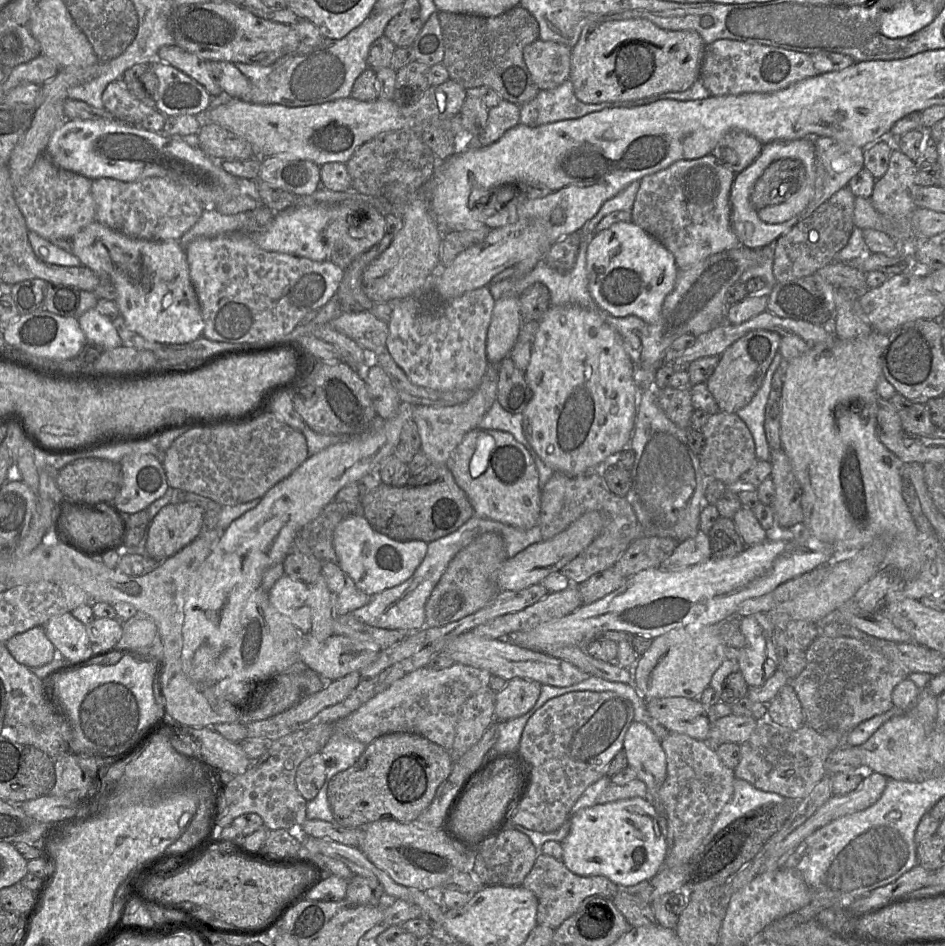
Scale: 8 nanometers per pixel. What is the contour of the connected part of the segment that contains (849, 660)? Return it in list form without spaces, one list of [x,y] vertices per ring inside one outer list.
[[[819,635],[806,649],[805,654],[805,668],[790,682],[802,705],[805,724],[817,731],[831,729],[847,733],[862,722],[889,711],[893,708],[893,689],[908,676],[907,671],[899,664],[869,644],[852,637]]]

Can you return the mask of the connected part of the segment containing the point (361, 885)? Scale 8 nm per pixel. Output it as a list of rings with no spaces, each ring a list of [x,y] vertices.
[[[354,875],[347,886],[346,899],[360,905],[389,906],[396,899],[391,898],[376,881]]]

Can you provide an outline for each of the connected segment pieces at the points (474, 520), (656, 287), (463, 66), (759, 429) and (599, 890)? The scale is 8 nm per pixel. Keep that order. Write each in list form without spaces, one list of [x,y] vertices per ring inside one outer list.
[[[473,515],[455,532],[428,543],[428,550],[424,560],[410,578],[397,586],[372,596],[368,604],[352,611],[352,615],[359,621],[377,628],[401,631],[418,631],[424,628],[426,602],[450,562],[476,537],[488,532],[494,532],[503,537],[508,558],[512,558],[530,545],[542,541],[541,529],[538,524],[530,529],[523,530],[498,521]]]
[[[617,222],[594,233],[586,251],[588,289],[595,303],[615,317],[635,315],[647,324],[659,321],[666,296],[674,289],[679,268],[674,255],[634,222]]]
[[[520,5],[501,15],[478,15],[438,11],[444,44],[442,64],[449,78],[465,89],[486,86],[503,100],[518,106],[534,99],[540,92],[523,59],[525,46],[539,39],[539,26],[533,15]]]
[[[778,351],[770,364],[762,384],[749,404],[736,413],[752,434],[757,460],[770,461],[771,448],[765,434],[765,408],[769,398],[773,375],[781,362],[782,356]]]
[[[542,853],[538,854],[522,886],[532,891],[538,900],[537,924],[545,925],[553,929],[558,928],[567,918],[576,913],[585,898],[599,895],[612,899],[620,889],[616,883],[605,876],[577,875],[571,872],[562,860],[557,860],[552,856]]]

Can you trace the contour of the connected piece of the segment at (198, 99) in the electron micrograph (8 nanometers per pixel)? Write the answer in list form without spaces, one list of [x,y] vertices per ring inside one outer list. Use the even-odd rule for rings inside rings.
[[[158,59],[152,67],[159,82],[155,106],[165,116],[198,116],[210,109],[212,96],[196,80]]]

